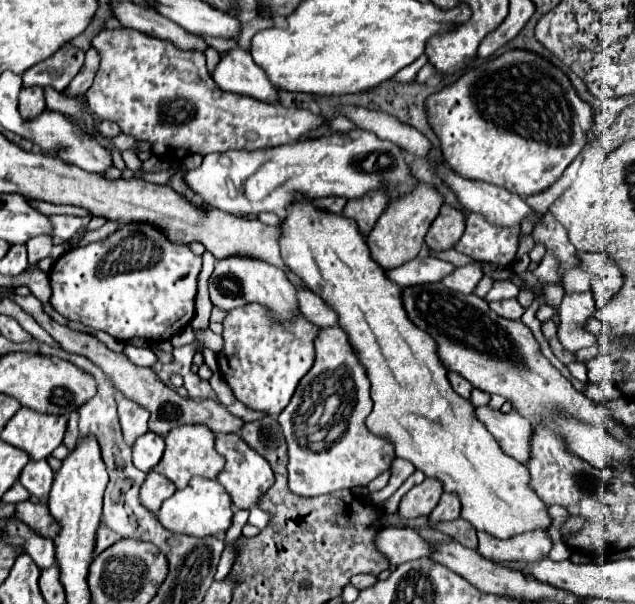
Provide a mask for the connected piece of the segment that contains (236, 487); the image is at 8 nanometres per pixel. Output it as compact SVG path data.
M219 434L215 442L217 452L225 458L225 468L217 476L217 482L227 490L231 496L235 508L239 510L251 510L257 506L257 500L261 500L263 492L267 492L273 486L273 470L267 464L267 460L257 454L253 448L249 448L239 434Z

